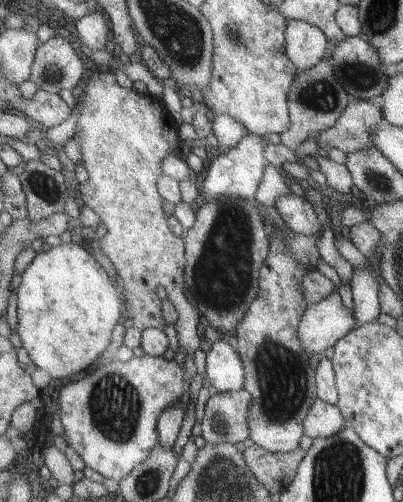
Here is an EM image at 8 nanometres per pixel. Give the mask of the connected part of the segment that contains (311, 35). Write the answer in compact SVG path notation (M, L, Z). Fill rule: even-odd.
M290 20L286 34L288 34L288 44L286 44L288 56L298 66L300 72L306 72L322 62L326 46L330 42L330 38L322 28L310 22Z

